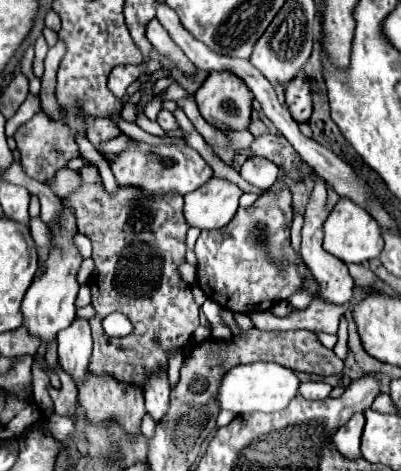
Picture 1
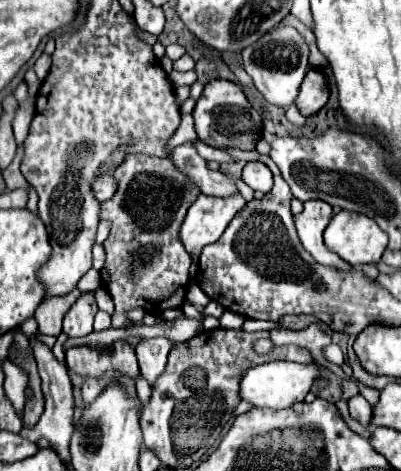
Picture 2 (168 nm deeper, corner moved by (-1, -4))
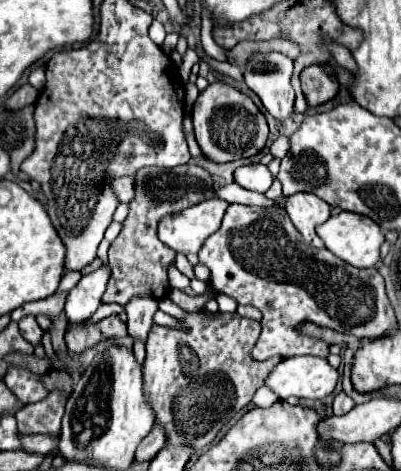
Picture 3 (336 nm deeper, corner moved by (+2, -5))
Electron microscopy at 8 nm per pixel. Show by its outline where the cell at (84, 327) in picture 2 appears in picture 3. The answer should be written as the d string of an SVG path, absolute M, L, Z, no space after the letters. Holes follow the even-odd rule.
M103 263L93 273L81 277L81 281L71 289L67 303L65 303L65 313L69 321L73 323L85 321L97 311L109 277L111 277L111 269L107 263Z

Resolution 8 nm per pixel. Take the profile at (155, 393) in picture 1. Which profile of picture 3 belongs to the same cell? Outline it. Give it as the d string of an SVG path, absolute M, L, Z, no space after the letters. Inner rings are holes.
M135 295L129 299L129 303L125 305L125 311L127 311L127 329L129 329L129 335L133 337L139 337L145 341L151 325L153 325L153 313L157 311L157 301L153 297L147 297L147 295Z

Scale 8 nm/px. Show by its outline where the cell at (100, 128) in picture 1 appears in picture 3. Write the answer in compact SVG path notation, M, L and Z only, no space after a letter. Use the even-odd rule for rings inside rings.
M189 165L173 169L145 167L135 175L135 181L137 181L137 197L129 203L129 215L123 221L123 229L109 247L111 279L101 297L103 303L125 305L133 295L149 295L155 299L163 299L169 291L167 267L175 261L175 251L159 241L157 223L163 215L179 213L215 195L213 177L203 167L201 167L201 177L193 177Z

